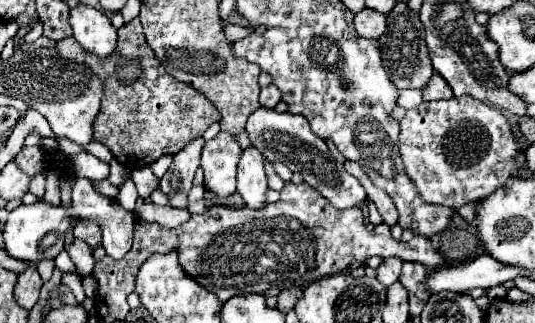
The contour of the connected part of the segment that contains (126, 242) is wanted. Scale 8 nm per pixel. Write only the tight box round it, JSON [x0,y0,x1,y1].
[72,178,134,258]

